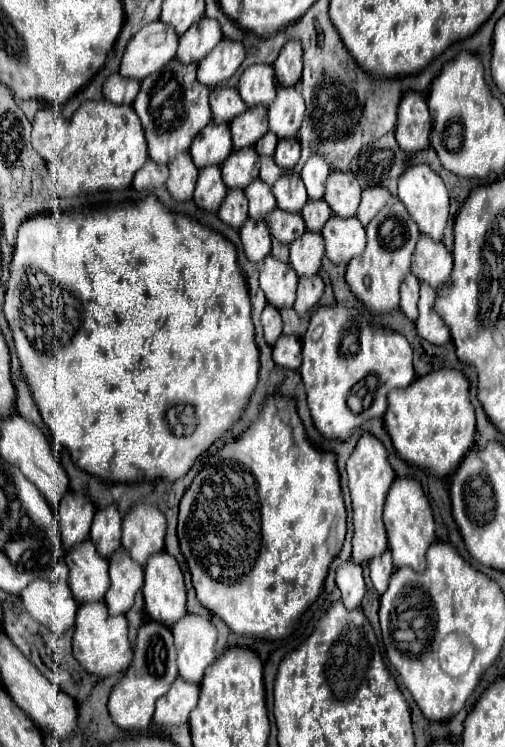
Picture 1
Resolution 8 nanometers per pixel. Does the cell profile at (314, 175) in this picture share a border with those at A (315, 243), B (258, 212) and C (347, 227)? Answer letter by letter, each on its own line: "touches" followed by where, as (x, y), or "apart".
A: apart
B: apart
C: apart

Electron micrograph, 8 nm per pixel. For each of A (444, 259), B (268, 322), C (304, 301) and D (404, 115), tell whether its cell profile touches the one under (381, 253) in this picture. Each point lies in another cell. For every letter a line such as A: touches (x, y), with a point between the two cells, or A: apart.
A: touches (413, 252)
B: apart
C: apart
D: apart

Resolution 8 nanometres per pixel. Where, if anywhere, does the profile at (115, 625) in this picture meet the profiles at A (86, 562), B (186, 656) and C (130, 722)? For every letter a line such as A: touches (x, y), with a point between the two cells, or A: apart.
A: touches (89, 600)
B: apart
C: touches (131, 660)

